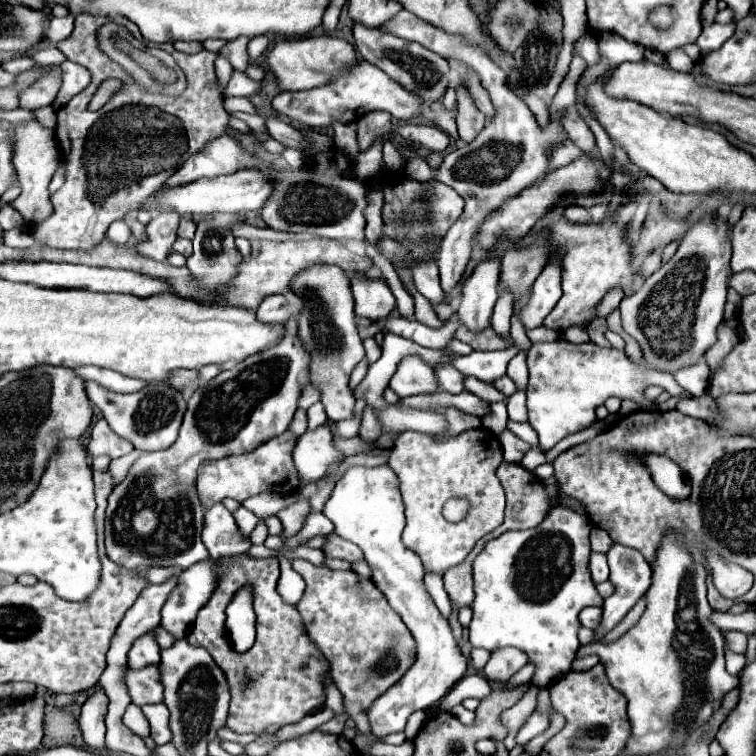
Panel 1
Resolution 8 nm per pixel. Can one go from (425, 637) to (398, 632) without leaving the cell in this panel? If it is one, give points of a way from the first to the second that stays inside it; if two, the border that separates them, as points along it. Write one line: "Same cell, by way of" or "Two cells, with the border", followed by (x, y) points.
Two cells, with the border (375, 583), (376, 587), (386, 596), (390, 607), (398, 613), (406, 627), (410, 629), (417, 643), (416, 662), (391, 687)

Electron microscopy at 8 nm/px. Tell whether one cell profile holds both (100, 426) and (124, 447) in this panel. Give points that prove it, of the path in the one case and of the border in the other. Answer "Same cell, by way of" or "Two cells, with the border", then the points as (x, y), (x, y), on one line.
Same cell, by way of (112, 438)

